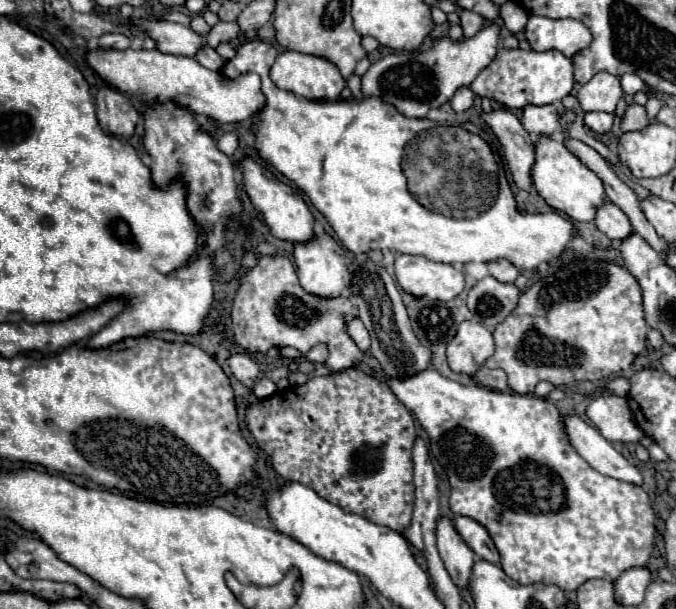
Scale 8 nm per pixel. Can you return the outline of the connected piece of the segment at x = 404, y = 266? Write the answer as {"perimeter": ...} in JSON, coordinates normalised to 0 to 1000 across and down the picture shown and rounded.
{"perimeter":[[[586,419],[583,442],[586,442],[586,458],[589,458],[592,471],[612,488],[636,488],[636,491],[666,494],[675,484],[680,484],[686,475],[686,452],[678,438],[663,435],[663,432],[645,432],[624,419]]]}

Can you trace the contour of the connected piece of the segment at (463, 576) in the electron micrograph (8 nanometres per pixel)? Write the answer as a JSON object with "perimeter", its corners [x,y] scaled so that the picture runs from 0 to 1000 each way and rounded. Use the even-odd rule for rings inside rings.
{"perimeter":[[[651,849],[645,856],[645,895],[669,954],[678,961],[678,967],[689,967],[704,908],[683,888],[663,849]]]}

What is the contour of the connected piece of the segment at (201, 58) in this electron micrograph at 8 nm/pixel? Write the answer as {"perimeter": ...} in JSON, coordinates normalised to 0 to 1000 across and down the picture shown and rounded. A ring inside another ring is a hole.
{"perimeter":[[[311,77],[296,80],[293,90],[290,90],[290,97],[293,97],[296,107],[302,107],[302,110],[308,110],[308,113],[317,113],[317,117],[325,117],[328,107],[334,103],[334,97],[325,94],[325,90],[322,90],[317,80],[311,80]]]}

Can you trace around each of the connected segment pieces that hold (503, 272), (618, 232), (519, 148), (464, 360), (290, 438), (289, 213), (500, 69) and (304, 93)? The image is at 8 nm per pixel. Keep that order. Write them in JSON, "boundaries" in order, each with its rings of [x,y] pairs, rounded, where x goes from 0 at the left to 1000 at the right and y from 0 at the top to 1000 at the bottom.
{"boundaries":[[[[731,425],[722,429],[719,435],[722,435],[722,448],[746,465],[760,465],[760,458],[769,452],[769,445],[751,425]]],[[[896,330],[885,350],[882,350],[882,373],[905,396],[923,396],[926,389],[932,389],[935,369],[932,360],[902,330]]],[[[731,179],[728,186],[713,189],[716,199],[728,209],[731,222],[746,241],[746,258],[757,281],[757,294],[769,310],[787,310],[787,274],[790,274],[790,235],[784,218],[772,209],[772,202],[749,179]]],[[[686,527],[663,567],[660,589],[672,612],[701,616],[728,580],[728,547],[701,527]]],[[[512,606],[506,612],[488,612],[488,616],[476,616],[476,619],[462,619],[450,632],[444,632],[444,635],[429,635],[420,645],[414,642],[414,649],[405,645],[402,652],[396,652],[396,678],[393,678],[393,662],[388,662],[388,658],[379,658],[379,662],[367,665],[364,668],[364,698],[367,698],[367,704],[370,704],[370,711],[373,711],[376,724],[379,724],[379,731],[402,754],[405,773],[417,787],[423,787],[423,790],[444,790],[447,796],[453,796],[462,806],[467,806],[476,819],[482,819],[482,823],[488,823],[494,829],[503,829],[515,842],[530,842],[530,846],[541,849],[544,856],[553,856],[556,862],[577,865],[580,872],[589,872],[589,875],[598,875],[607,865],[609,836],[612,836],[609,731],[612,731],[612,721],[615,721],[615,701],[612,701],[609,678],[601,672],[601,665],[595,665],[589,658],[589,652],[583,652],[583,645],[577,642],[577,635],[571,629],[556,626],[553,619],[541,616],[533,606]]],[[[361,261],[355,271],[358,291],[361,291],[361,310],[373,330],[373,337],[391,353],[399,383],[417,396],[426,399],[459,399],[464,396],[464,353],[459,350],[453,330],[447,327],[447,320],[432,310],[429,304],[423,304],[420,297],[402,291],[402,287],[391,287],[391,278],[373,264],[373,261]]],[[[737,80],[731,100],[710,117],[695,146],[710,156],[737,166],[754,179],[772,179],[775,172],[811,172],[825,169],[849,146],[849,107],[846,97],[828,84],[772,84],[772,80]]],[[[438,84],[414,87],[408,94],[402,113],[399,113],[399,126],[402,126],[402,133],[414,146],[423,146],[423,149],[429,149],[435,156],[444,156],[450,163],[494,166],[494,163],[503,159],[506,146],[512,143],[512,133],[500,120],[497,107],[488,107],[488,100],[482,100],[476,94],[464,94],[464,90],[453,90],[453,87],[438,87]]]]}

